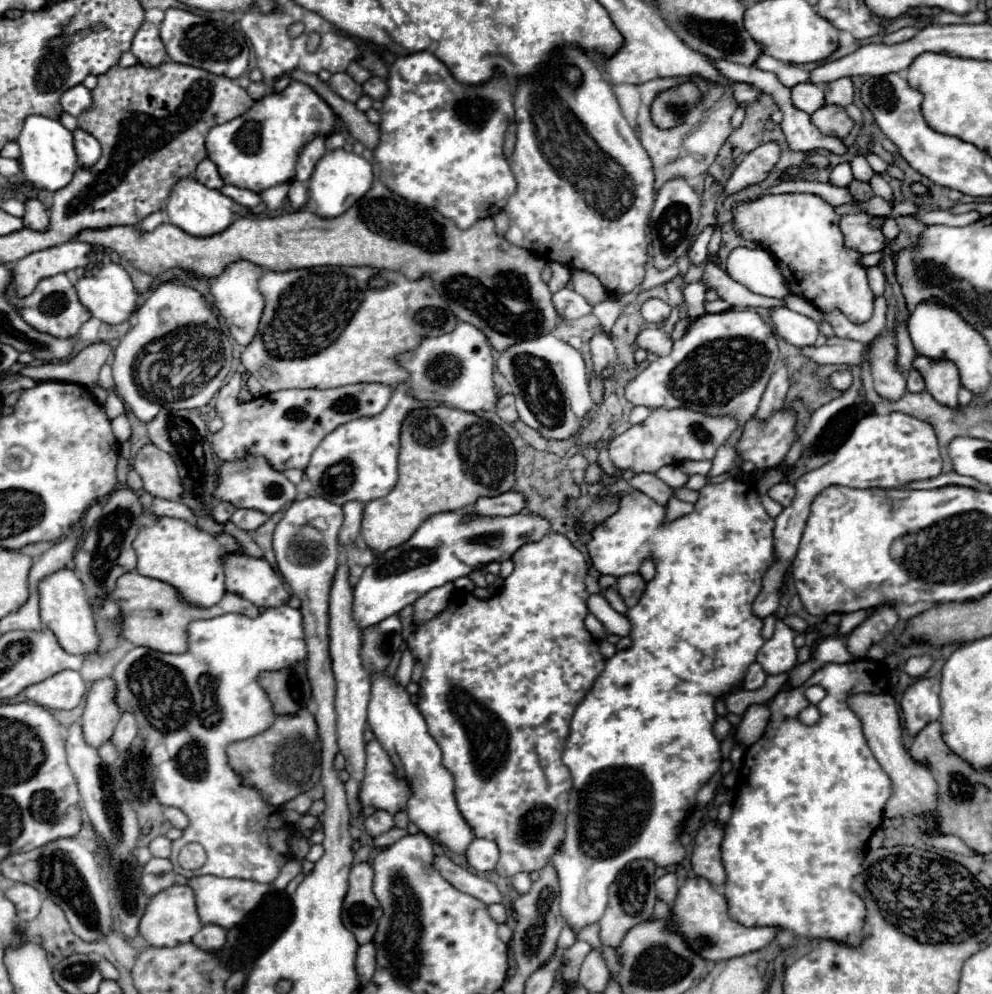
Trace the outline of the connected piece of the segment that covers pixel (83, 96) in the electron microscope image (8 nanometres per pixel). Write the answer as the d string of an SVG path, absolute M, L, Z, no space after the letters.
M81 84L69 88L61 96L61 108L63 108L63 112L67 112L71 116L79 116L89 106L91 106L91 92Z

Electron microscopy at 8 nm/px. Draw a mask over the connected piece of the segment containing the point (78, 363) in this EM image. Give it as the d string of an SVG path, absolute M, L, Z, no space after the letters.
M97 342L83 348L75 358L67 362L45 362L39 366L25 366L21 368L21 374L33 378L35 382L61 380L61 382L73 382L73 384L83 384L85 388L93 388L101 366L107 362L111 354L113 348L107 342Z

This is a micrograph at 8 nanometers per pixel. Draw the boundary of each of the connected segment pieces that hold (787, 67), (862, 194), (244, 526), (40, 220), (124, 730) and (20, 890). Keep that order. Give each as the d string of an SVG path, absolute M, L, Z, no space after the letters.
M763 54L763 56L755 62L755 66L761 68L761 70L775 72L777 78L779 78L785 86L789 86L789 88L793 88L793 86L797 86L797 84L801 84L801 82L809 82L809 72L807 72L807 70L803 70L803 68L799 68L799 66L795 66L795 64L789 64L789 62L775 60L775 58L767 56L767 54Z
M853 180L847 188L849 188L849 192L853 194L855 200L869 200L869 198L873 198L873 188L871 188L869 182Z
M239 508L239 510L235 510L235 514L231 516L231 522L233 522L237 528L241 528L241 530L253 532L253 530L257 530L261 524L265 524L267 518L269 518L269 516L265 516L263 512L253 512L253 510L243 510L243 508Z
M31 196L25 200L23 224L25 224L25 228L31 228L31 230L45 230L49 226L47 206L37 196Z
M125 712L121 716L121 720L119 720L113 736L111 736L111 742L113 742L113 746L119 752L127 752L129 746L131 746L131 742L135 740L135 736L137 736L137 722L133 720L133 714Z
M13 884L13 886L5 892L5 896L7 896L7 900L11 900L11 902L15 904L17 916L19 916L21 922L33 920L33 918L39 914L39 910L41 910L43 898L41 898L41 894L39 894L33 886L29 886L29 884Z

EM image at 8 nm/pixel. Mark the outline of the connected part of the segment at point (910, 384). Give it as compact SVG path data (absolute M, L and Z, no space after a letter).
M911 368L907 374L907 390L909 392L921 392L923 388L925 388L925 382L923 382L921 374L915 368Z

